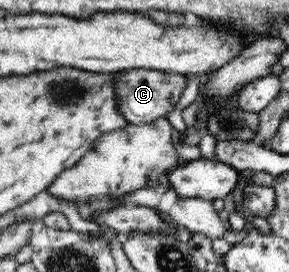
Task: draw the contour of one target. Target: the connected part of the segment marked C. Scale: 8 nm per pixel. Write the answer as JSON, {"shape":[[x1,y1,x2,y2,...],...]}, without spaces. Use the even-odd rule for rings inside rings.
{"shape":[[145,68,114,72,116,106,128,124,151,123,155,119,165,117,179,103,185,85,186,76,181,73]]}

